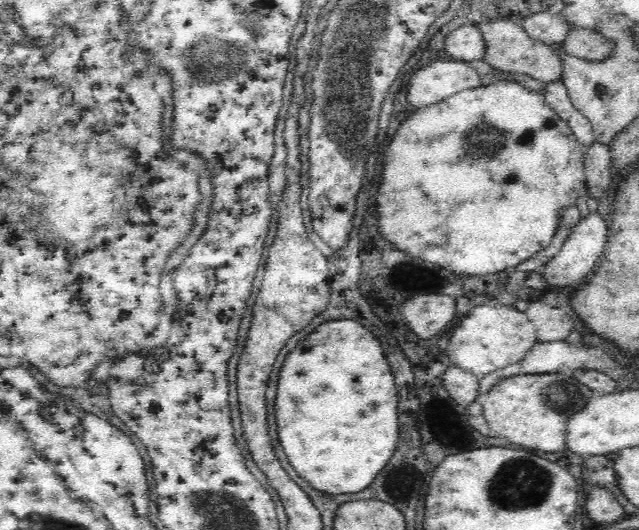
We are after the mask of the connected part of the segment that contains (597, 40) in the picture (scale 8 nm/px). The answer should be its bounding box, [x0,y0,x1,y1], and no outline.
[562,27,616,62]

